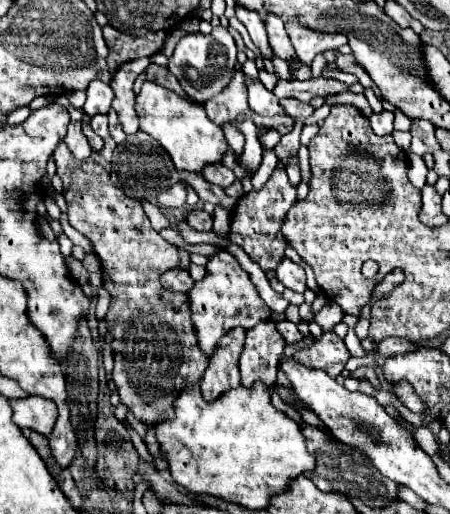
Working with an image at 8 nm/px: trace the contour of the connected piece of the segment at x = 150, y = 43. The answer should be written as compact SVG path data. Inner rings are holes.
M107 23L103 27L103 37L109 47L107 65L109 65L109 71L113 73L125 61L131 61L137 57L151 57L153 53L159 53L163 47L165 31L147 33L143 37L131 37L127 33L119 33L115 27Z

